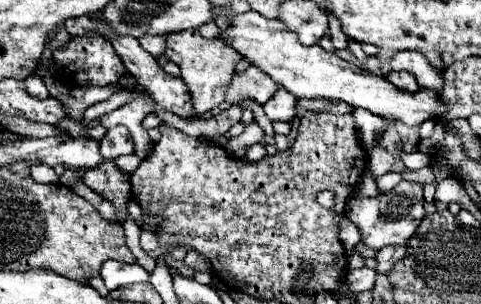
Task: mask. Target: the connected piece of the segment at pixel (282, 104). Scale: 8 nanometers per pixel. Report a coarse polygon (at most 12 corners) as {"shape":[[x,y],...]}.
{"shape":[[278,89],[262,107],[268,119],[296,113],[296,97]]}

